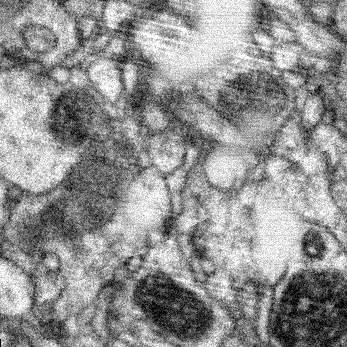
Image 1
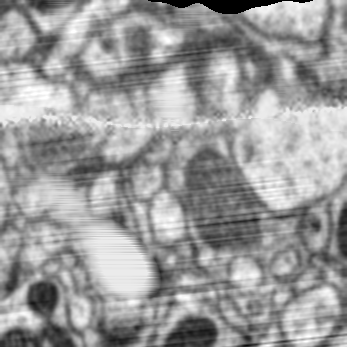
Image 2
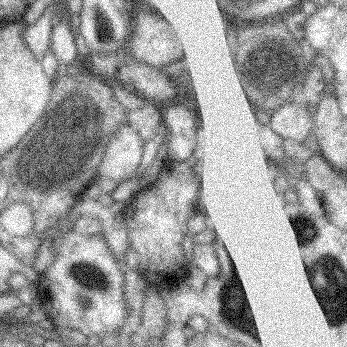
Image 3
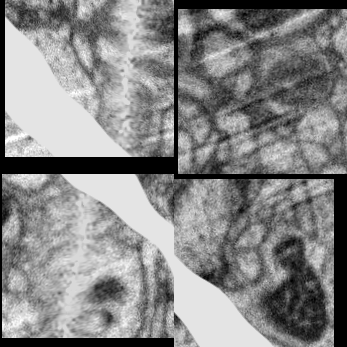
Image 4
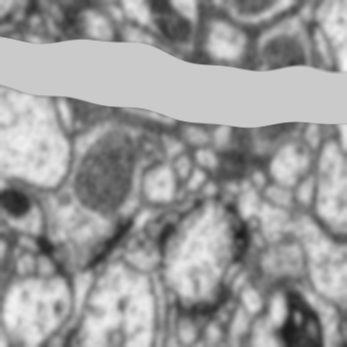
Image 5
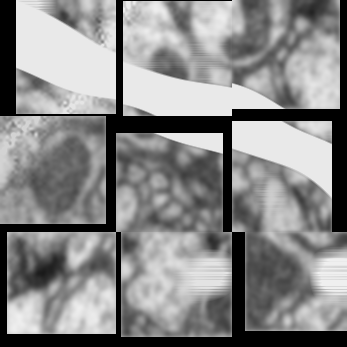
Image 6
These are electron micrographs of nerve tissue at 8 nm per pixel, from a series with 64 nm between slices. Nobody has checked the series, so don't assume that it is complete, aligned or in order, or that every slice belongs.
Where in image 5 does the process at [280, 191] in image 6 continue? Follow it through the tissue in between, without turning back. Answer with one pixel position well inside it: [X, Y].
[341, 203]

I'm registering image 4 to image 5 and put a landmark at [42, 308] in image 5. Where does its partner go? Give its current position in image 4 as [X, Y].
[6, 322]

